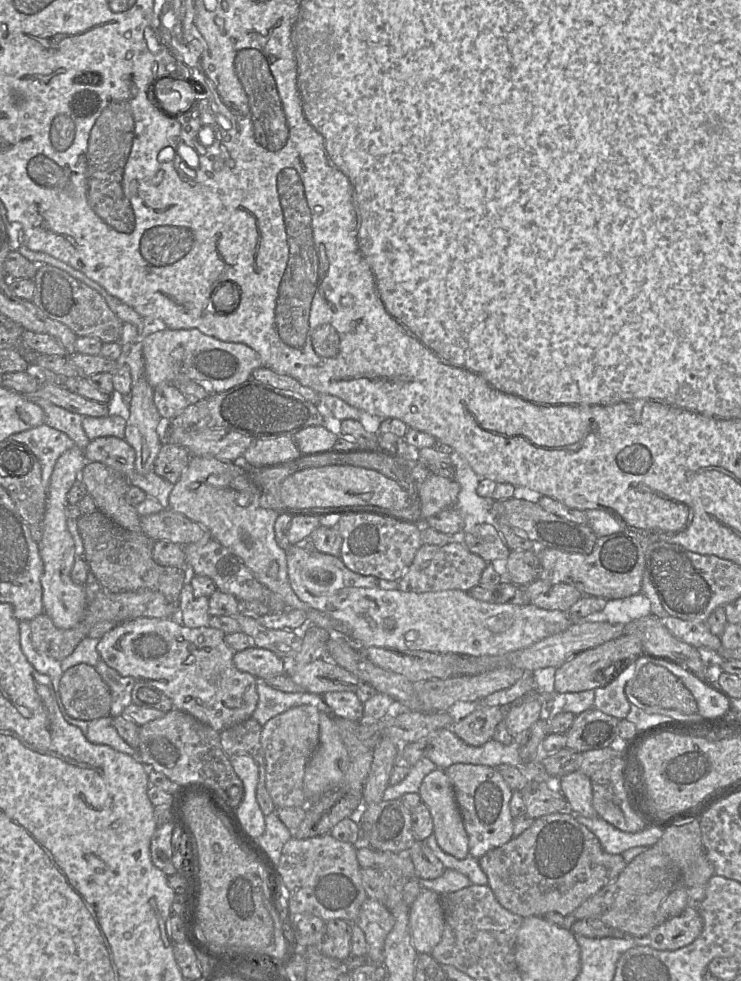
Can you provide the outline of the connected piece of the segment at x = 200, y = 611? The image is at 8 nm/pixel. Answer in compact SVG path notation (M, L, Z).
M189 581L185 584L179 595L178 618L180 623L188 628L209 627L209 602L207 597L196 597Z

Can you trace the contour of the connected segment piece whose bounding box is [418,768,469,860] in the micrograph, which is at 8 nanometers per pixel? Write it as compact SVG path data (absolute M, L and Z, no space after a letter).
M443 769L430 772L418 792L433 820L433 835L440 849L456 859L469 855L468 836L455 800L453 787Z

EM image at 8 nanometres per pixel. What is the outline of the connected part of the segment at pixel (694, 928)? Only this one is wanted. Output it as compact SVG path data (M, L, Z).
M687 906L680 915L650 931L649 945L656 950L677 950L691 944L702 930L703 919L699 910Z

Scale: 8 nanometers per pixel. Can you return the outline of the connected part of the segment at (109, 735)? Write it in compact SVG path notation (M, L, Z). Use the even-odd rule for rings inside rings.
M56 697L58 706L64 719L71 725L81 729L88 741L94 744L104 744L111 746L119 752L126 753L132 757L137 757L137 749L130 746L117 732L112 724L113 717L101 717L94 720L82 721L72 718L65 710L59 697Z

